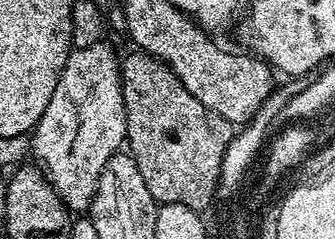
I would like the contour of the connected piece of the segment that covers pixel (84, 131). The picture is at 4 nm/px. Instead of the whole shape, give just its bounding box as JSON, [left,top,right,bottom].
[29,40,126,215]

